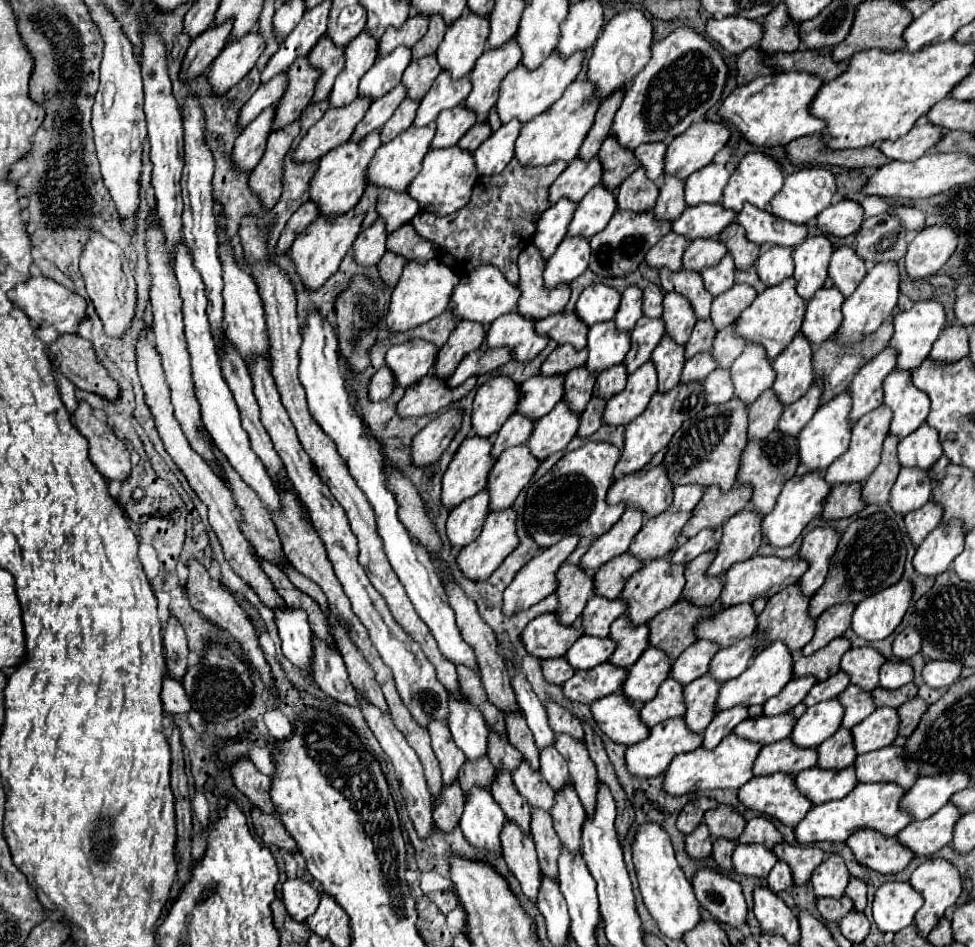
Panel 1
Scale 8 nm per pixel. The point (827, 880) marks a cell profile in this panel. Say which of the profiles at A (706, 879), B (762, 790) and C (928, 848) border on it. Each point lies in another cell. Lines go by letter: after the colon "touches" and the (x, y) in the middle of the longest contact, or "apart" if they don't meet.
A: apart
B: apart
C: apart

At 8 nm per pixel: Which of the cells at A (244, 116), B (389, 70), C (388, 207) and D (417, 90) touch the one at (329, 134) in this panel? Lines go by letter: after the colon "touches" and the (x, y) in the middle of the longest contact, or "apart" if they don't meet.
A: apart
B: touches (365, 97)
C: apart
D: apart

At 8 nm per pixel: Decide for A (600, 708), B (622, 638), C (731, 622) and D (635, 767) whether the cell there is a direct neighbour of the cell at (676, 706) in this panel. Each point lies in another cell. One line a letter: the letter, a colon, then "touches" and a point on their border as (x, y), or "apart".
A: touches (642, 721)
B: apart
C: apart
D: touches (666, 721)

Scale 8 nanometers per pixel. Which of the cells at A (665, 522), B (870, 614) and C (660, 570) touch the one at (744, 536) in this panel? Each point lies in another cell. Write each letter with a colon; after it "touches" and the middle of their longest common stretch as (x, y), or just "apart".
A: apart
B: apart
C: apart

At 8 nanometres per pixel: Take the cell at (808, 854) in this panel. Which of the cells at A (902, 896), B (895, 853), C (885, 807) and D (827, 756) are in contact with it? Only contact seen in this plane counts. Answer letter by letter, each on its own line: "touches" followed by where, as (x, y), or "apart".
A: apart
B: apart
C: touches (805, 845)
D: apart

